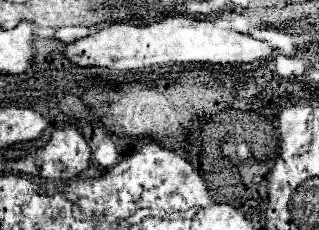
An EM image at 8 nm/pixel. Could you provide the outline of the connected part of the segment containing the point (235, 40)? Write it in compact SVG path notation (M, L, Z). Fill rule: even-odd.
M175 16L155 24L127 24L117 22L103 26L101 30L65 44L65 58L81 68L87 66L103 66L111 70L139 70L147 66L167 66L167 64L183 64L183 62L211 62L211 64L243 64L267 58L273 54L267 42L255 40L249 34L241 34L235 30L223 30L215 26L211 20L193 20L189 16Z

